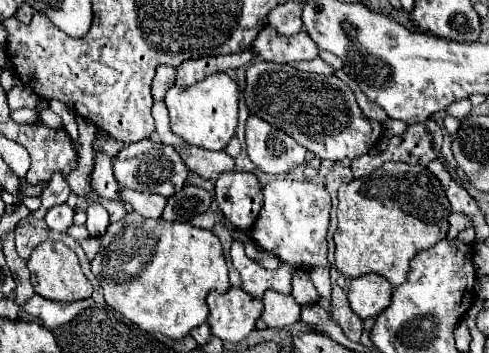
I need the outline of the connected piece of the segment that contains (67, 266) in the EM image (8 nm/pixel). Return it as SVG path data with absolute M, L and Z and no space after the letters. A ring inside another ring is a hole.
M60 241L40 243L28 259L28 271L32 275L32 285L36 293L50 301L80 301L92 295L92 283L82 273L76 253Z

